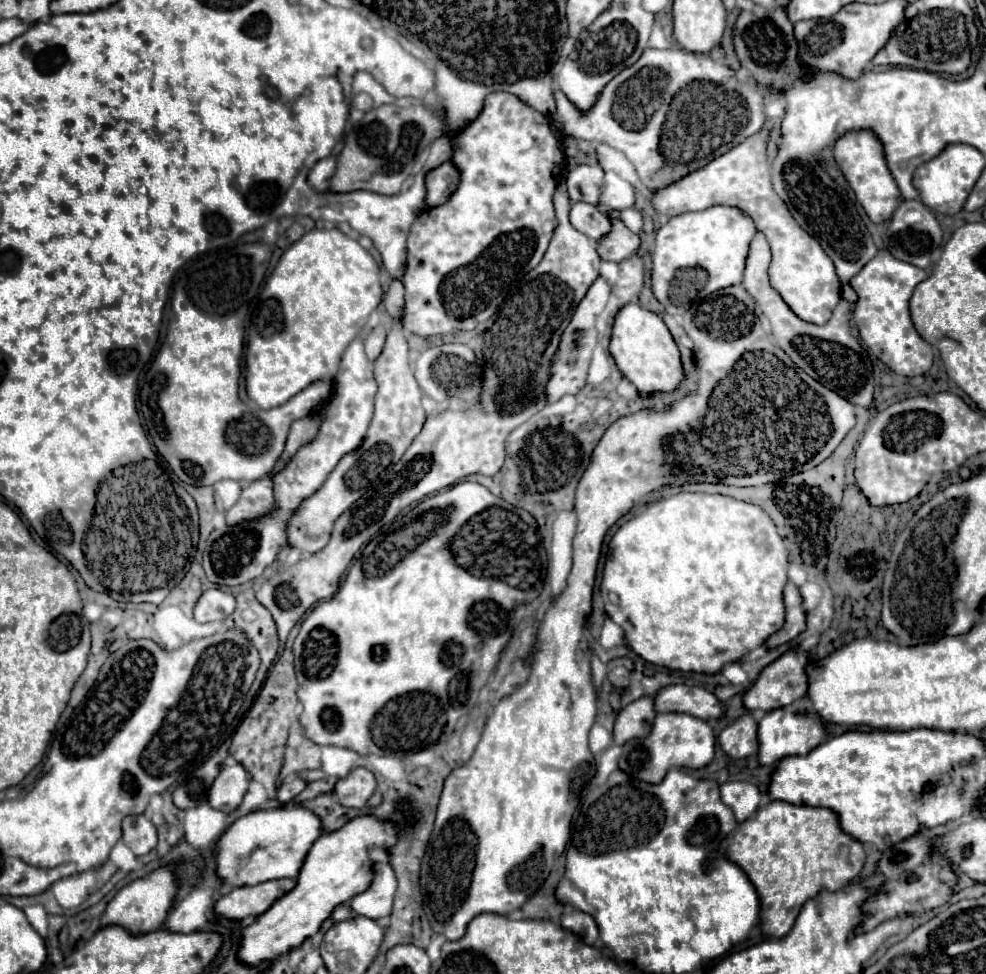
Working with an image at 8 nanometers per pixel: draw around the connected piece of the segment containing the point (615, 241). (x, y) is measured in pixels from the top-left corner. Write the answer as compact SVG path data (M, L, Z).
M613 219L611 223L613 223L611 233L597 243L599 255L607 261L625 261L639 251L641 239L639 235L631 233L621 219Z

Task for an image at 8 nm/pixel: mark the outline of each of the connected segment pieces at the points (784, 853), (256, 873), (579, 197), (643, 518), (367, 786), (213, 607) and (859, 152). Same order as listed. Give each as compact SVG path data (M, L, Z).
M771 801L727 839L727 855L747 873L759 893L765 935L779 939L791 931L809 899L823 889L841 891L861 873L865 845L841 829L839 817L831 809Z
M303 805L253 811L239 817L221 837L217 853L217 875L225 885L257 885L271 879L297 879L313 841L323 835L321 819Z
M589 163L577 165L567 175L569 197L573 201L585 201L585 203L599 205L603 175L605 175L605 171L599 163L595 163L595 165L589 165Z
M683 491L677 495L669 495L657 503L651 503L645 511L639 515L631 517L625 521L617 533L609 541L609 553L603 565L603 579L601 579L601 595L604 601L605 613L621 625L625 633L627 645L645 661L677 671L697 671L697 673L717 673L725 663L731 663L739 659L743 653L759 647L771 633L779 631L785 619L785 609L783 609L783 587L787 583L787 551L783 545L783 539L777 535L777 529L759 509L757 505L749 505L745 501L737 501L733 497L725 495L709 495L709 493L691 493Z
M363 767L353 769L345 779L335 785L335 795L343 807L363 809L377 789L375 775Z
M209 589L207 593L201 595L195 607L195 619L199 623L209 623L209 621L223 621L235 611L235 597L227 591L219 589Z
M855 129L841 135L833 145L833 159L837 161L843 177L855 191L857 201L863 205L865 213L873 223L887 221L895 213L895 209L903 203L903 195L889 171L883 143L871 129Z

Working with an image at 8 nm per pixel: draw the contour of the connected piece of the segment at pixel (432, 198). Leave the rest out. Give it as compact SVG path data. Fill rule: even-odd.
M447 161L447 165L441 165L439 169L435 169L435 173L431 173L431 177L427 177L427 205L429 207L443 205L457 189L457 185L459 169L455 167L455 163Z

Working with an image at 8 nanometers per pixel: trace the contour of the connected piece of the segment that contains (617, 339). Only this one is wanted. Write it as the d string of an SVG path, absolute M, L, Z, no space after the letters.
M637 303L625 305L613 325L613 337L609 351L617 363L617 367L623 371L623 375L641 391L647 395L653 393L671 393L679 389L681 381L685 379L685 369L679 357L679 349L663 323L663 319L647 309L643 309Z

